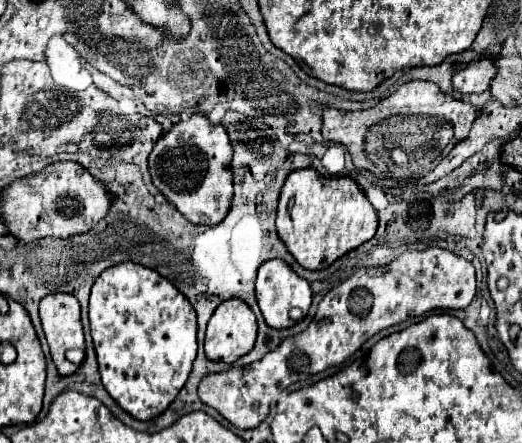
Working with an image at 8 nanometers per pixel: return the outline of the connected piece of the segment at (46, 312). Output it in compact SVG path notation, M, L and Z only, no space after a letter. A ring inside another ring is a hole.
M51 294L39 304L43 332L47 336L51 358L61 376L77 372L77 364L67 360L67 350L85 350L79 302L71 294Z

